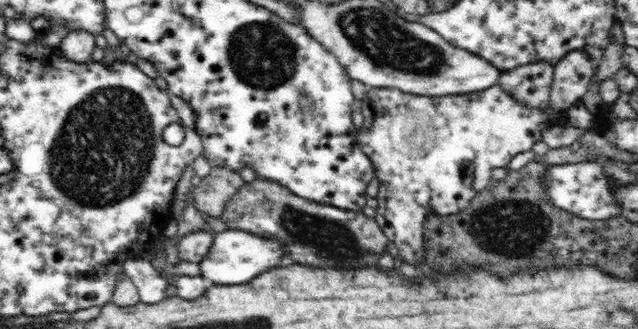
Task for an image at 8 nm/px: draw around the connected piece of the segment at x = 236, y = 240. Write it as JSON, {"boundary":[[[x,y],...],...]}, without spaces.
{"boundary":[[[227,229],[214,235],[209,252],[198,265],[200,274],[210,284],[231,286],[249,282],[262,272],[284,266],[287,263],[290,262],[284,256],[282,246],[276,240],[257,236],[250,232]]]}

